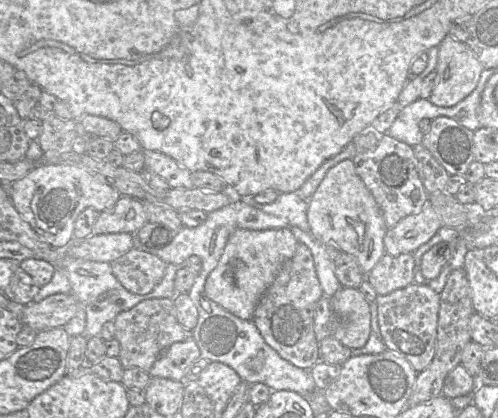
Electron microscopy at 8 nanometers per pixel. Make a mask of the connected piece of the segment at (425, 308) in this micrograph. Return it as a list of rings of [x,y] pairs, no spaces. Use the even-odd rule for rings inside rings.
[[[412,283],[386,295],[378,295],[378,325],[387,348],[405,358],[418,373],[423,371],[435,355],[440,296],[425,285]]]

